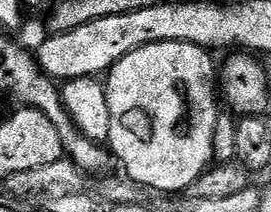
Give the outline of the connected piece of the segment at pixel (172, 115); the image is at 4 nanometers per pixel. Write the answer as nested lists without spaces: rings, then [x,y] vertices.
[[[157,43],[136,49],[128,53],[108,72],[105,80],[106,96],[108,97],[108,113],[112,113],[112,133],[110,134],[109,150],[113,158],[122,162],[125,174],[139,188],[151,187],[154,191],[182,191],[185,192],[211,166],[214,157],[214,134],[216,133],[216,117],[220,110],[220,95],[216,90],[216,63],[210,60],[211,52],[204,47],[197,47],[191,43]]]

